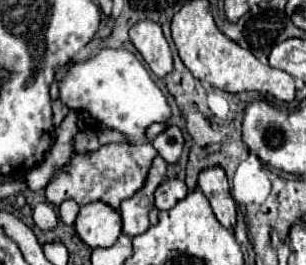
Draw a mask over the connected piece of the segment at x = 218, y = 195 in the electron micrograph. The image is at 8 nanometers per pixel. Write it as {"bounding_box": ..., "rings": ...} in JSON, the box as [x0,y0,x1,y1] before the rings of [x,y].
{"bounding_box":[198,167,236,229],"rings":[[[208,167],[198,175],[198,189],[210,201],[216,219],[232,229],[236,225],[236,203],[230,195],[230,187],[226,181],[226,173],[222,167]]]}

